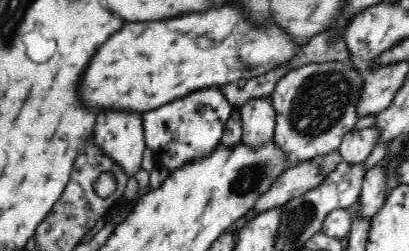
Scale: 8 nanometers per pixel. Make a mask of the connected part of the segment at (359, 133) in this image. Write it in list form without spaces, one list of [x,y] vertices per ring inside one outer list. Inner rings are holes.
[[[373,124],[372,127],[346,132],[342,136],[338,157],[348,164],[360,164],[372,152],[374,146],[379,142],[379,130]]]

